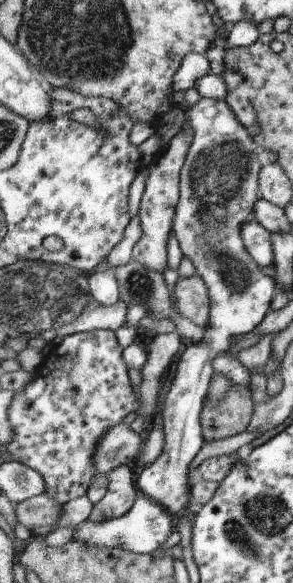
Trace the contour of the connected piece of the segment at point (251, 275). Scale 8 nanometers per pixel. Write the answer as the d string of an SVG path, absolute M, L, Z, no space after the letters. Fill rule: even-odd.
M202 98L187 111L194 130L194 140L187 149L186 162L180 171L179 188L183 199L176 205L172 232L183 256L190 258L195 274L200 275L209 290L209 322L202 328L200 342L188 343L181 354L175 377L164 400L162 417L165 444L155 462L144 468L135 480L139 493L144 494L178 518L193 524L188 502L188 472L192 460L204 446L201 430L201 410L205 406L210 382L217 372L212 366L216 356L227 353L234 338L252 332L268 312L274 292L272 278L264 276L262 268L245 247L241 227L254 221L254 206L261 194L258 188L262 164L254 154L254 139L225 100Z

